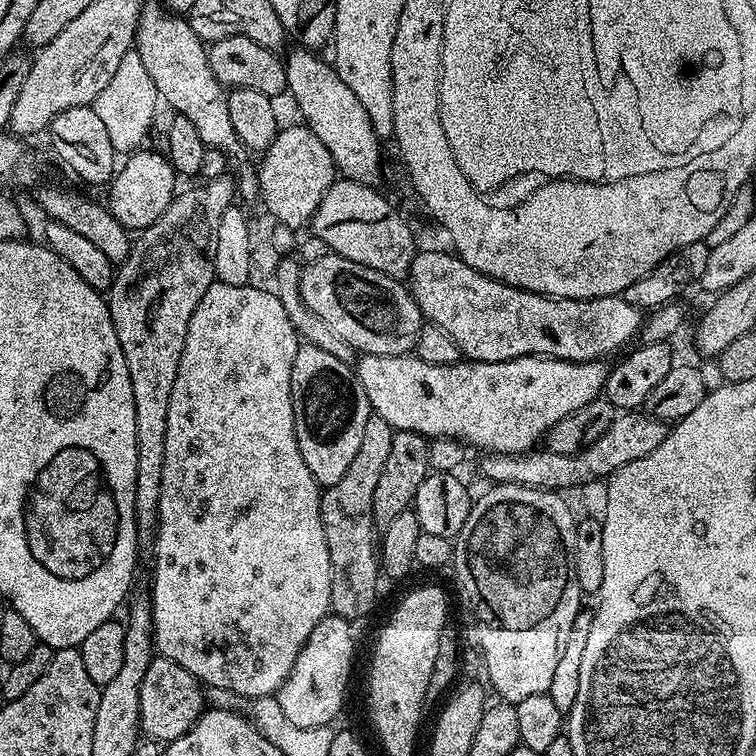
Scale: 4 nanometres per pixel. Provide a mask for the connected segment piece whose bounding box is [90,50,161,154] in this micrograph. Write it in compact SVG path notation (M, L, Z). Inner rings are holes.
M136 51L126 53L118 70L114 70L114 78L110 78L110 86L98 94L98 98L90 106L98 114L99 120L106 125L110 137L110 146L114 146L117 154L131 154L141 147L140 144L148 136L152 128L152 119L156 116L156 104L161 99L156 92L154 81L146 71L146 65Z

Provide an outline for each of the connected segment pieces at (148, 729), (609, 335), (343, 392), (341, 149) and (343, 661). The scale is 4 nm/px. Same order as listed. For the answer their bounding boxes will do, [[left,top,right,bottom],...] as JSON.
[[140,655,206,742],[410,251,642,362],[290,342,370,488],[284,46,382,186],[275,614,356,728]]

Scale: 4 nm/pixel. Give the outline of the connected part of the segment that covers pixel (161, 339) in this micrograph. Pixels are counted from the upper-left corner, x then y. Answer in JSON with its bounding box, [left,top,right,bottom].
[106,174,237,545]

